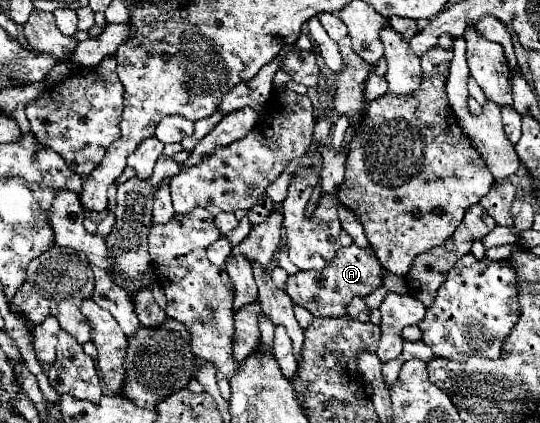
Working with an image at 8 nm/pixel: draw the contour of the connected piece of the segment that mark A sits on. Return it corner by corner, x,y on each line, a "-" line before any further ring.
351,244
335,254
335,260
323,272
297,272
287,278
287,294
293,302
309,308
317,318
337,318
345,314
345,306
353,296
365,296
381,284
381,264
373,252
363,252

